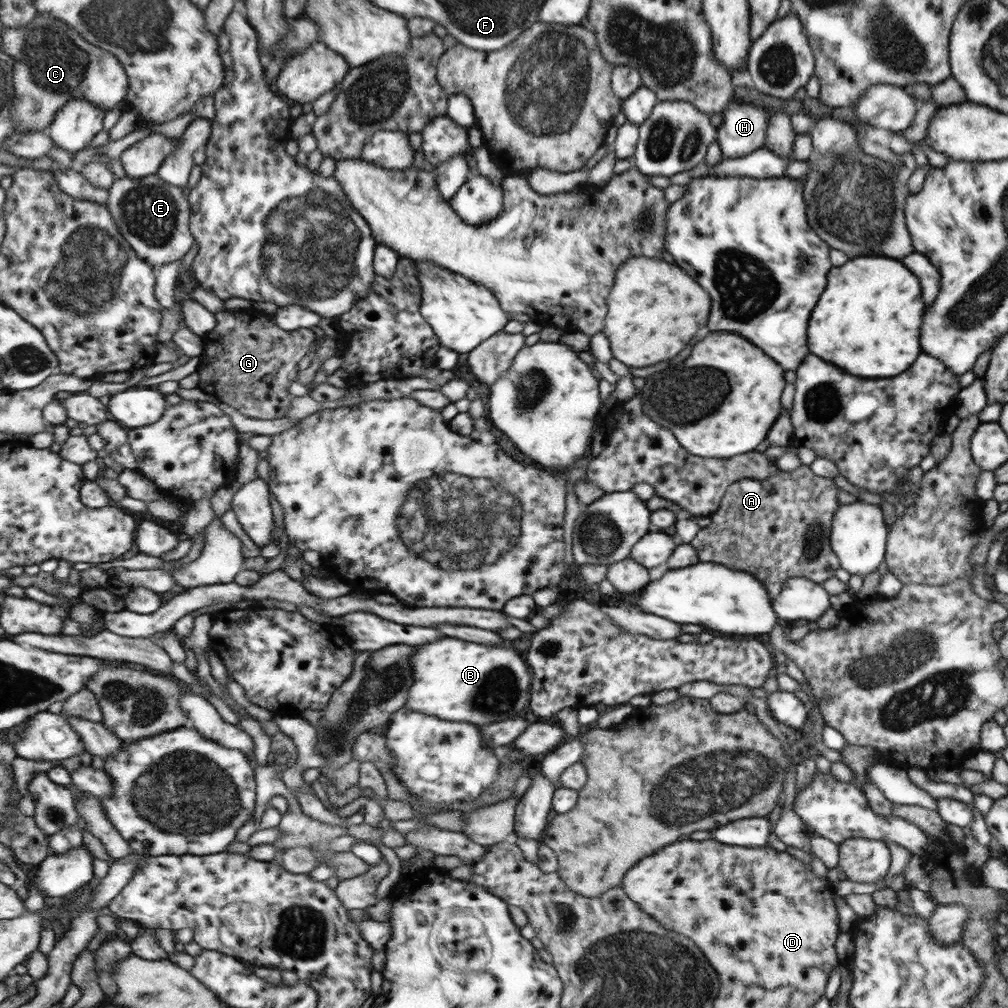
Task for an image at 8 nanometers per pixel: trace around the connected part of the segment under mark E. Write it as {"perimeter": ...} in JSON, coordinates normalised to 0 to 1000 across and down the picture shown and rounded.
{"perimeter":[[[155,173],[145,177],[117,178],[109,188],[108,207],[123,234],[141,256],[159,266],[181,258],[192,246],[195,238],[189,225],[191,206],[183,186],[169,183]]]}

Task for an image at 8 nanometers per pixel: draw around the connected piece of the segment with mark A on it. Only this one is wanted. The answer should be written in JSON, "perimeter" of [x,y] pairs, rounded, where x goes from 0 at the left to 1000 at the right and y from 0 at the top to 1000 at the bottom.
{"perimeter":[[[798,459],[790,466],[769,468],[764,474],[754,475],[736,475],[730,477],[722,484],[720,492],[717,493],[713,504],[704,510],[704,520],[690,530],[690,533],[686,537],[686,542],[692,550],[693,558],[714,559],[717,562],[724,563],[725,565],[740,566],[747,569],[754,577],[760,581],[762,589],[765,589],[766,595],[772,593],[772,589],[777,587],[777,581],[788,572],[798,572],[801,575],[806,575],[810,578],[817,578],[817,575],[825,573],[829,569],[829,565],[833,563],[833,557],[831,552],[825,547],[825,518],[828,518],[828,510],[831,508],[832,502],[837,502],[837,498],[833,498],[833,482],[829,481],[829,473],[817,474],[816,472],[810,472],[805,467],[805,464]]]}

